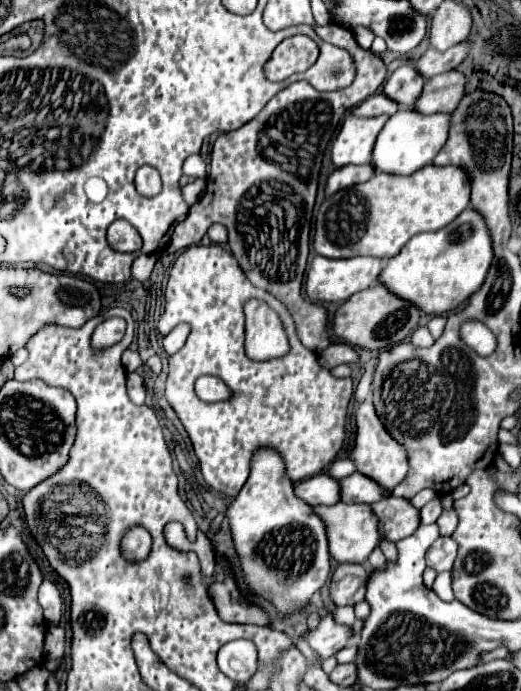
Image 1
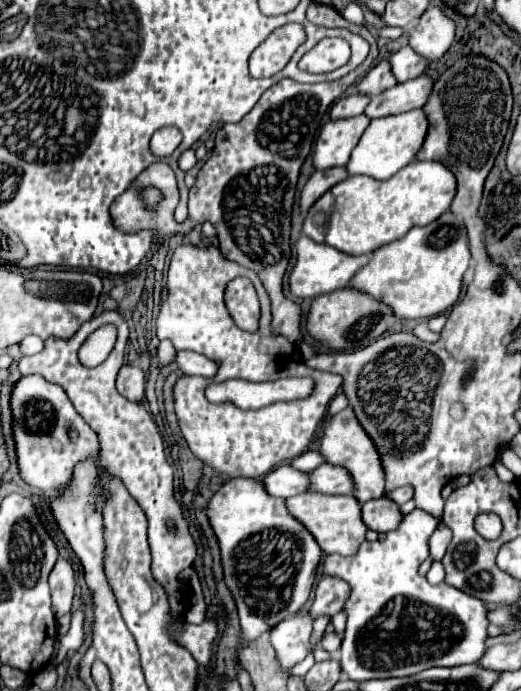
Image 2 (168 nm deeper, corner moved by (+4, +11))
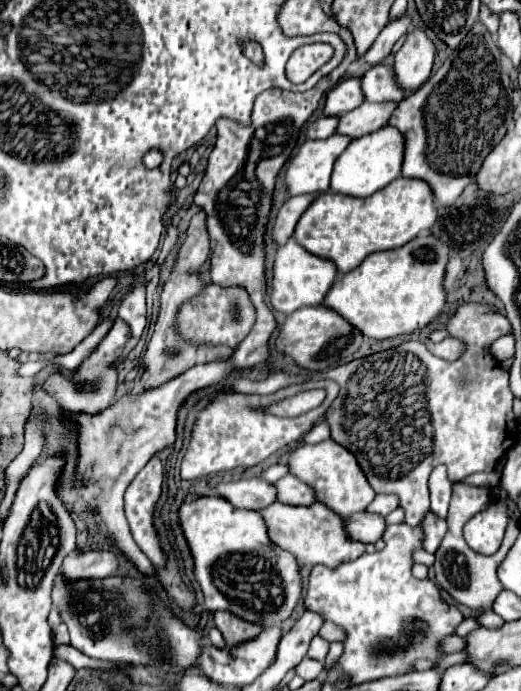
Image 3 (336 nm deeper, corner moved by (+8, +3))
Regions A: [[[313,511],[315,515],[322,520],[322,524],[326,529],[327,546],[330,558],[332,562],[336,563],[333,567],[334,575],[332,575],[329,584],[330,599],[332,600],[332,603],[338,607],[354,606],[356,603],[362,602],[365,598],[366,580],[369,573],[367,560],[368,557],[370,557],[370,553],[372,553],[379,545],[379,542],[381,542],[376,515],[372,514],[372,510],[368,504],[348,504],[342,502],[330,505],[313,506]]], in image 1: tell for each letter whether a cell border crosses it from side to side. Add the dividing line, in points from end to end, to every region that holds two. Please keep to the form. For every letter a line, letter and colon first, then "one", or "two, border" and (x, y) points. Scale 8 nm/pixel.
A: two, border (336, 564), (351, 562), (364, 563), (366, 565)

